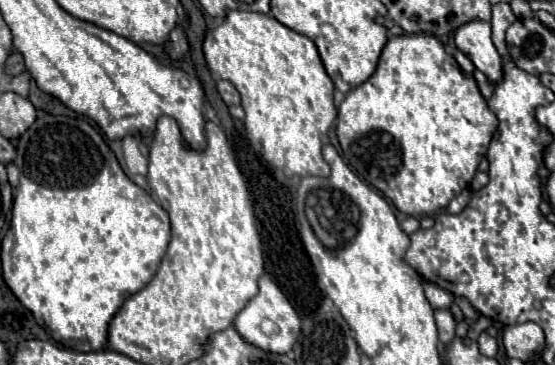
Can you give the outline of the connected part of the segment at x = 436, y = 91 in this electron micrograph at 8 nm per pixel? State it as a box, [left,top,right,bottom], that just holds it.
[337,33,497,217]

